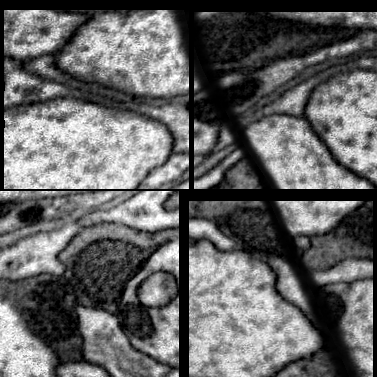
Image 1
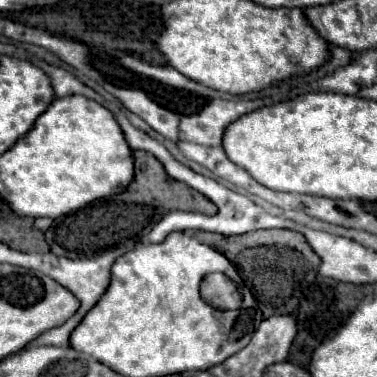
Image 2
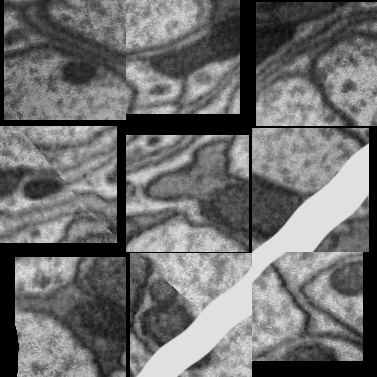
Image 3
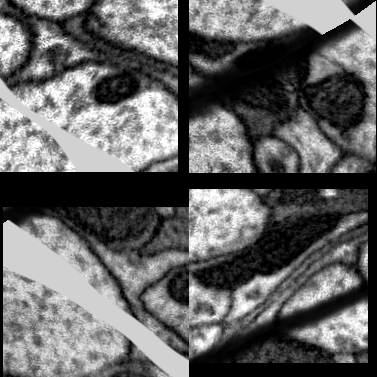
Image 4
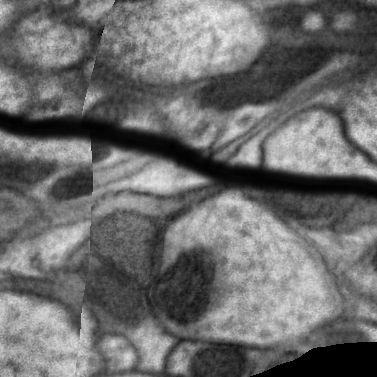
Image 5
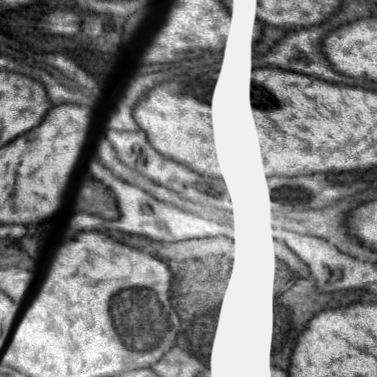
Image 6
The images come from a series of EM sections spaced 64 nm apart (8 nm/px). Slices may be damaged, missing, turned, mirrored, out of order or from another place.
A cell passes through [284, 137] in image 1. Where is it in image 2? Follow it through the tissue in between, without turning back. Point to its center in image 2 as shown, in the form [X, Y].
[74, 154]

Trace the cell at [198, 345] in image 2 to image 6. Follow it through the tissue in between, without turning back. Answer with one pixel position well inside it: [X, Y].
[94, 311]

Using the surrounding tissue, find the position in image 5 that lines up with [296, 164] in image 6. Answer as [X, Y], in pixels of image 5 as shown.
[82, 149]

